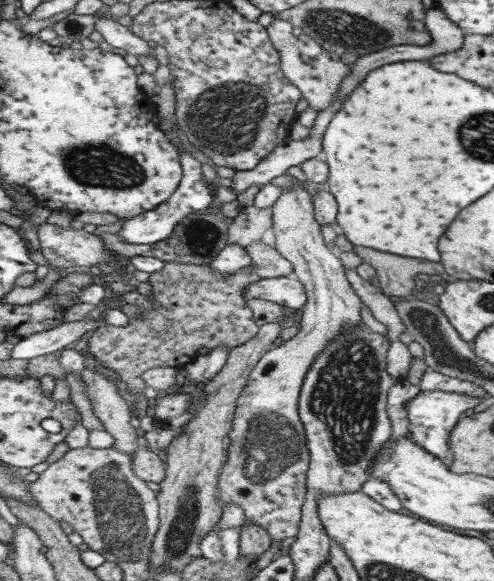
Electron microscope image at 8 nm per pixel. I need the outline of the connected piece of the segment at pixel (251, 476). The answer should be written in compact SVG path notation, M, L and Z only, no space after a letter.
M292 186L287 191L284 190L284 192L282 192L282 196L278 198L273 207L274 216L272 216L272 218L274 219L274 224L272 226L272 230L275 236L275 248L293 265L294 276L296 276L296 278L306 288L308 302L306 303L306 306L303 306L301 309L302 320L300 322L301 327L298 334L290 340L282 342L281 345L278 345L268 351L260 359L259 365L252 370L251 380L248 381L248 386L247 389L244 390L243 396L239 398L239 409L236 410L236 418L235 421L232 422L234 423L234 426L232 426L231 432L231 449L230 452L228 452L229 457L227 466L224 467L224 473L219 479L219 488L222 492L221 506L226 505L226 503L235 503L238 504L244 511L243 526L245 526L245 524L249 524L249 522L255 522L255 524L259 524L259 526L266 528L268 533L271 534L273 540L281 539L282 541L285 538L293 536L298 537L301 523L304 518L304 504L307 502L307 475L310 471L312 457L307 443L307 430L304 428L303 419L299 413L299 398L301 397L304 381L307 380L307 374L308 372L311 372L312 366L316 364L316 357L320 356L320 353L324 352L324 349L328 348L328 343L330 343L334 337L338 337L338 334L340 333L346 333L346 329L350 329L352 325L362 325L362 308L364 308L366 304L364 304L364 301L360 298L360 296L358 296L358 294L356 294L356 290L354 290L352 283L348 280L345 268L342 266L342 260L338 257L338 252L335 249L328 248L328 244L326 244L326 240L324 240L324 236L322 236L322 230L320 227L321 224L319 223L319 219L315 216L314 196L310 194L310 192L307 192L306 188L303 189L302 186Z

